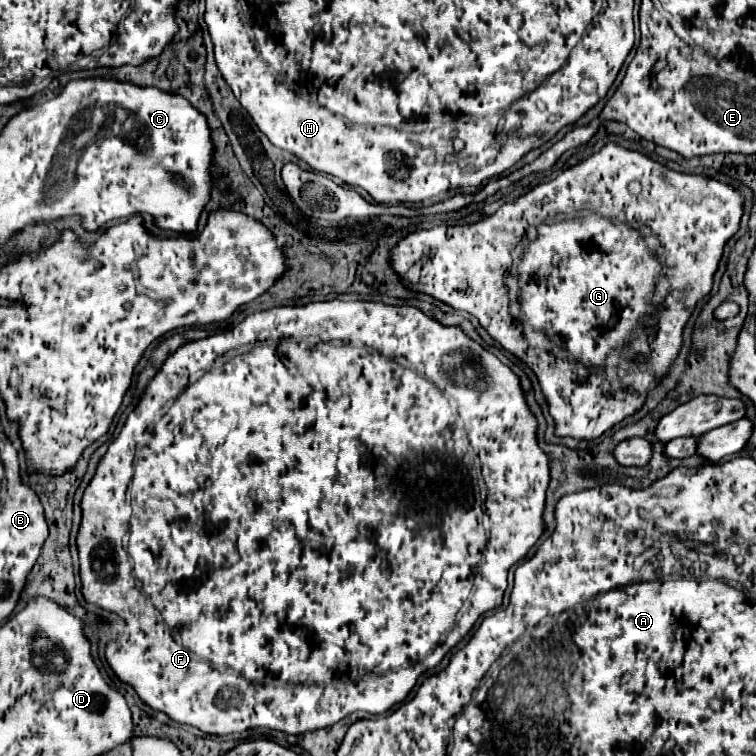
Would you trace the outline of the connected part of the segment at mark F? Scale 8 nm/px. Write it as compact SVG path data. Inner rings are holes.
M324 300L324 302L308 302L308 304L302 304L302 306L280 306L280 308L270 308L270 310L262 310L262 312L256 312L256 314L250 314L250 316L246 316L246 318L244 318L244 320L242 320L242 322L240 322L240 324L238 324L238 326L236 326L236 328L234 328L234 330L230 330L230 332L220 332L220 334L214 334L214 336L208 336L208 338L202 338L202 340L190 340L190 342L186 342L186 344L182 344L182 346L180 346L180 348L178 348L178 350L176 350L176 352L172 352L172 354L170 354L170 356L168 356L168 358L166 358L166 360L164 360L164 364L162 364L162 366L160 366L160 370L158 370L158 374L156 374L156 376L154 376L154 378L152 378L152 380L150 380L150 384L148 384L148 388L146 388L146 392L144 392L144 396L142 396L142 398L140 398L140 402L138 402L138 404L136 404L136 408L135 408L135 409L134 409L134 410L133 410L133 411L132 411L132 412L131 412L131 413L130 413L130 414L129 414L129 416L128 416L128 417L127 417L127 418L128 418L128 419L126 419L126 421L125 421L125 423L124 423L124 426L123 426L123 427L122 427L122 429L121 429L121 431L120 431L120 433L119 433L119 434L118 434L118 436L117 436L117 437L116 437L116 438L115 438L115 439L114 439L114 440L112 440L112 442L110 442L110 446L108 446L108 450L106 450L106 454L104 454L104 456L102 456L102 458L100 458L100 462L98 462L98 466L96 466L96 474L94 474L94 476L92 476L92 480L90 480L90 482L88 482L88 486L86 486L86 490L84 490L84 496L82 496L82 502L80 502L80 508L82 508L82 522L80 522L80 530L78 530L78 536L76 536L76 544L78 544L78 558L80 558L80 580L82 580L82 596L84 596L84 600L86 600L86 602L88 602L88 604L94 604L94 606L98 606L98 608L104 608L104 610L108 610L108 612L114 612L114 614L118 614L118 616L120 616L120 618L122 618L122 620L124 620L124 630L120 630L120 632L118 632L118 636L116 636L116 638L114 638L114 640L110 640L110 642L108 642L108 644L106 644L106 660L108 660L108 664L110 664L110 666L112 666L112 670L114 670L114 672L116 672L116 676L118 676L118 678L120 678L120 680L122 680L122 682L126 682L126 684L130 684L130 686L132 686L132 688L134 688L134 690L136 690L136 694L138 694L138 696L140 696L140 700L144 700L144 704L148 704L148 706L150 706L150 708L154 708L154 710L160 710L160 712L164 712L164 714L166 714L166 716L168 716L168 718L172 718L172 720L174 720L174 722L180 722L180 724L188 724L188 726L194 726L194 728L198 728L198 730L202 730L202 732L204 732L204 734L214 734L214 736L228 736L228 734L240 734L240 732L244 732L244 730L250 730L250 728L272 728L272 730L280 730L280 732L286 732L286 734L304 734L304 732L310 732L310 730L318 730L318 728L326 728L326 726L332 726L332 724L336 724L336 722L338 722L338 720L342 720L342 718L346 718L346 716L348 716L348 714L352 714L352 712L356 712L356 710L362 710L362 712L368 712L368 714L382 714L382 712L386 712L386 710L388 710L388 708L390 708L390 706L394 706L394 704L398 704L398 702L402 702L402 700L404 700L404 698L406 698L406 696L408 696L408 692L410 692L410 690L412 690L412 688L414 688L414 684L416 684L416 680L418 680L418 678L420 678L420 676L422 676L422 674L424 674L424 672L428 672L428 670L432 670L432 668L436 668L436 666L438 666L438 664L440 664L440 662L442 662L442 658L444 658L444 656L446 656L446 654L448 654L448 652L450 652L450 650L452 650L452 648L454 648L454 646L456 646L456 644L458 644L458 642L460 642L460 640L462 640L462 638L464 638L464 636L466 636L466 634L468 634L468 632L470 632L470 628L472 628L472 626L474 626L474 622L476 622L476 620L478 620L478 618L480 618L480 614L484 614L484 612L488 612L488 610L494 610L494 608L498 608L498 606L500 606L500 604L502 604L502 596L504 596L504 590L506 590L506 586L508 586L508 582L506 582L506 578L508 578L508 570L510 570L510 566L512 566L512 564L516 564L516 562L518 562L518 560L522 560L522 558L524 558L524 556L526 556L526 554L528 554L528 550L530 550L530 548L532 548L532 546L534 546L534 544L536 544L536 542L538 542L538 538L540 538L540 536L542 536L542 532L544 532L544 530L546 530L546 522L544 522L544 500L546 500L546 490L548 490L548 484L550 484L550 456L548 456L548 454L546 454L546 452L544 452L544 450L542 450L542 448L540 448L540 446L538 446L538 436L536 436L536 434L538 434L538 422L536 422L536 416L534 416L534 414L532 414L532 412L530 412L530 408L528 408L528 404L526 404L526 398L524 398L524 390L522 390L522 386L520 386L520 378L518 378L518 376L516 376L516 374L514 374L514 372L512 372L512 370L510 370L510 368L508 368L508 366L506 366L506 364L502 364L502 362L500 362L500 360L498 360L498 358L496 358L496 356L494 356L494 354L492 354L492 352L488 352L488 350L486 350L486 348L482 348L482 346L480 346L480 344L478 344L478 342L474 342L474 340L472 340L472 338L468 338L468 336L466 336L466 334L464 334L464 330L462 330L462 328L460 328L460 326L442 326L442 324L440 324L440 322L438 322L438 320L436 320L436 318L430 318L430 316L426 316L426 314L424 314L424 312L422 312L422 310L418 310L418 308L414 308L414 306L390 306L390 304L384 304L384 302L360 302L360 300L352 300L352 302L346 302L346 300ZM130 476L132 476L132 488L130 488L130 492L132 492L132 510L130 510L130 504L128 504L128 484L130 484ZM128 520L130 520L130 538L134 538L134 540L128 540L128 550L126 550L126 536L128 536Z

